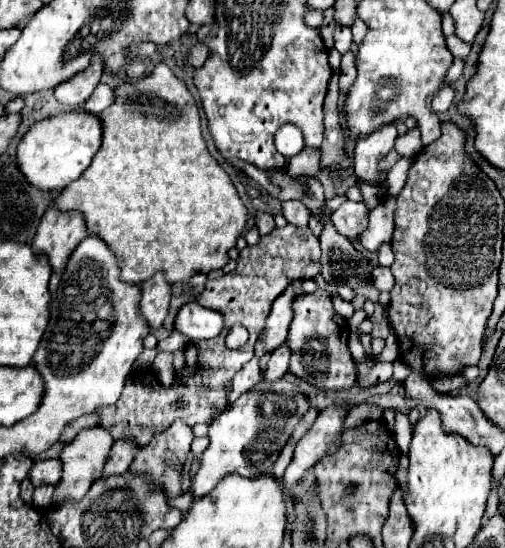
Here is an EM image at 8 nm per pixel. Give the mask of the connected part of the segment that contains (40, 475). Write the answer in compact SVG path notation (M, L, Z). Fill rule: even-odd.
M39 460L33 462L29 476L27 476L33 486L41 486L41 484L57 484L61 480L61 460Z

